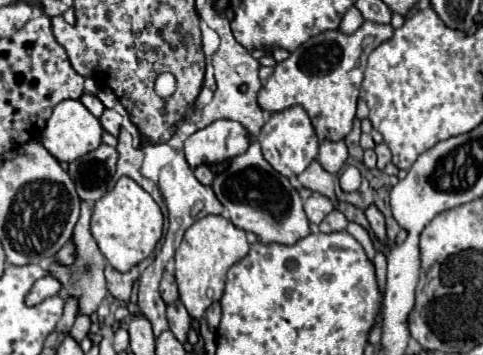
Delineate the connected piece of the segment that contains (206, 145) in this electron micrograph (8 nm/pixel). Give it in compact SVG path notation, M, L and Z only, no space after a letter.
M216 120L196 130L184 142L184 154L192 168L200 164L216 164L248 150L246 130L234 120Z

